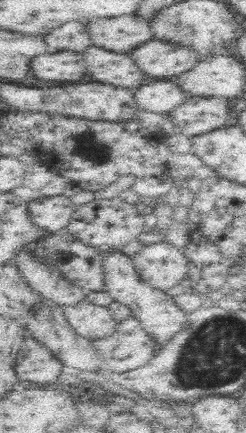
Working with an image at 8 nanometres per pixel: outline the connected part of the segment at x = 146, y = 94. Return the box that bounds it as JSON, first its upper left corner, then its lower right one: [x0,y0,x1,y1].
[133,79,186,124]

